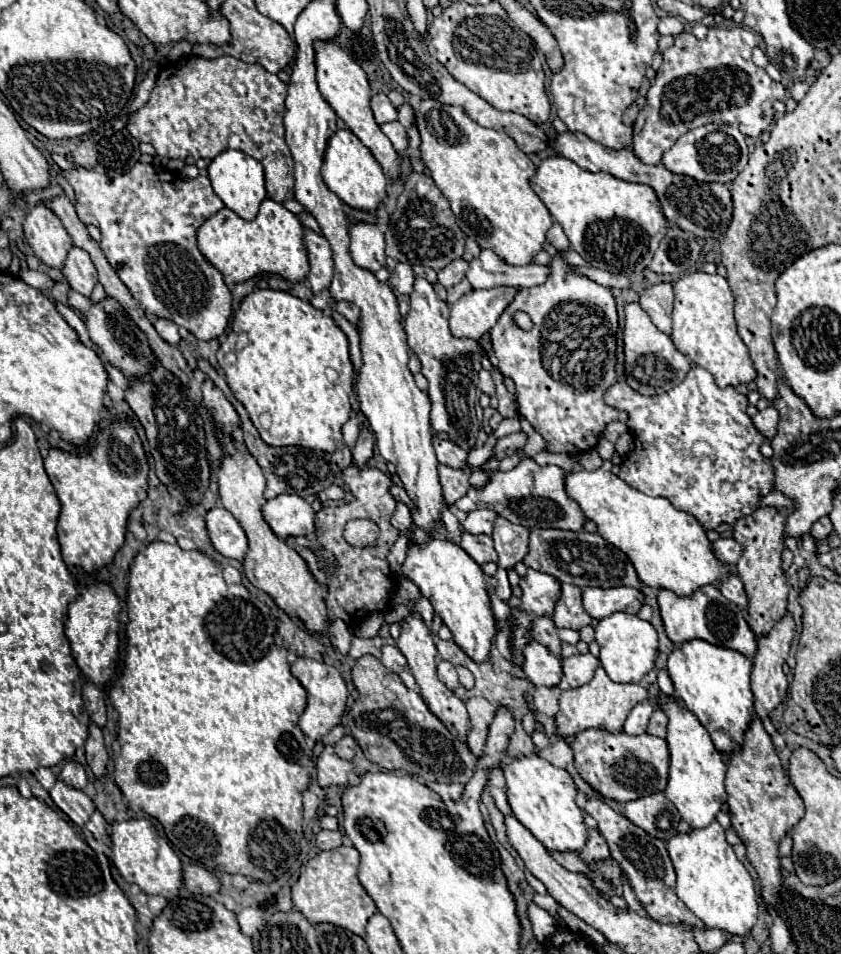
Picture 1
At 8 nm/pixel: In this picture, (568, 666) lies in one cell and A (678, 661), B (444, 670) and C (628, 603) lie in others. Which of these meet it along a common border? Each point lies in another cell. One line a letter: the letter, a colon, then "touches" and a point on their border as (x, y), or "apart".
A: apart
B: apart
C: apart

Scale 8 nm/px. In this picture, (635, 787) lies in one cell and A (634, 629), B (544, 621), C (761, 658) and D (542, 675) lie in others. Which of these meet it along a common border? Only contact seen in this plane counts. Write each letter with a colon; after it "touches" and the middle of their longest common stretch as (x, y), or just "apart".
A: apart
B: apart
C: apart
D: apart

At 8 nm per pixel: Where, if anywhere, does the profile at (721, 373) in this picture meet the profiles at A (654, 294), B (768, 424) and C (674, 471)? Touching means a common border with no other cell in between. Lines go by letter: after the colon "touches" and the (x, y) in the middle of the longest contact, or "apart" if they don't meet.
A: touches (672, 309)
B: apart
C: touches (712, 377)

